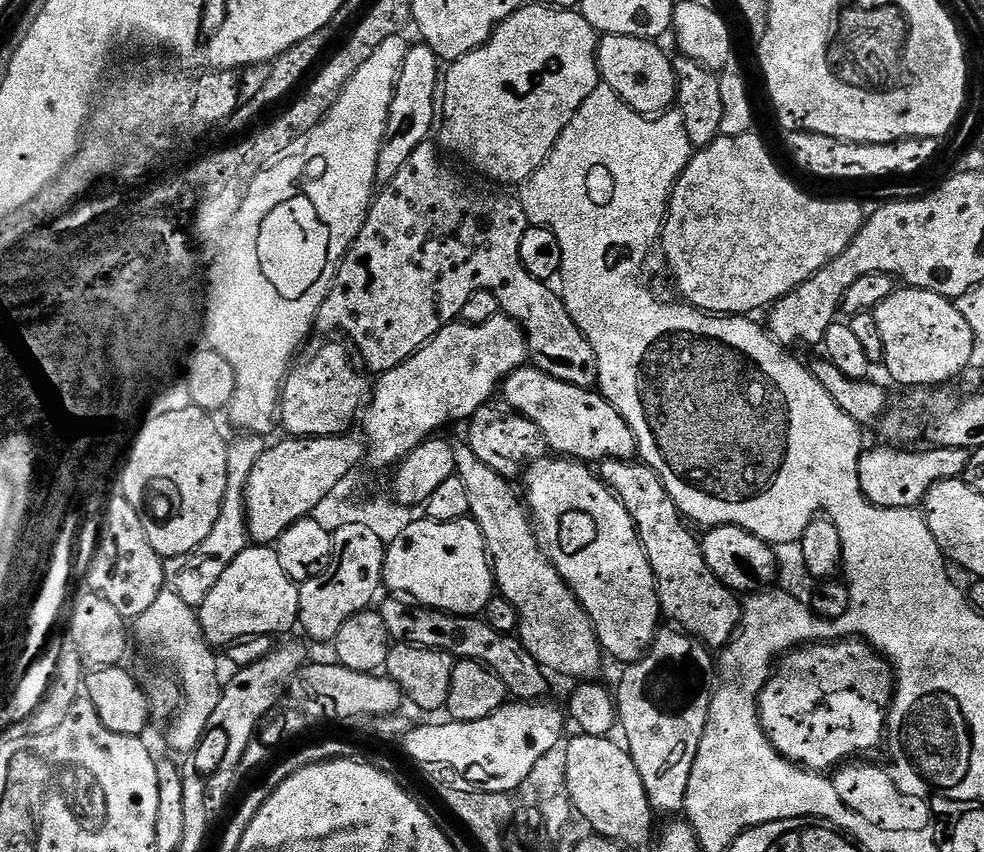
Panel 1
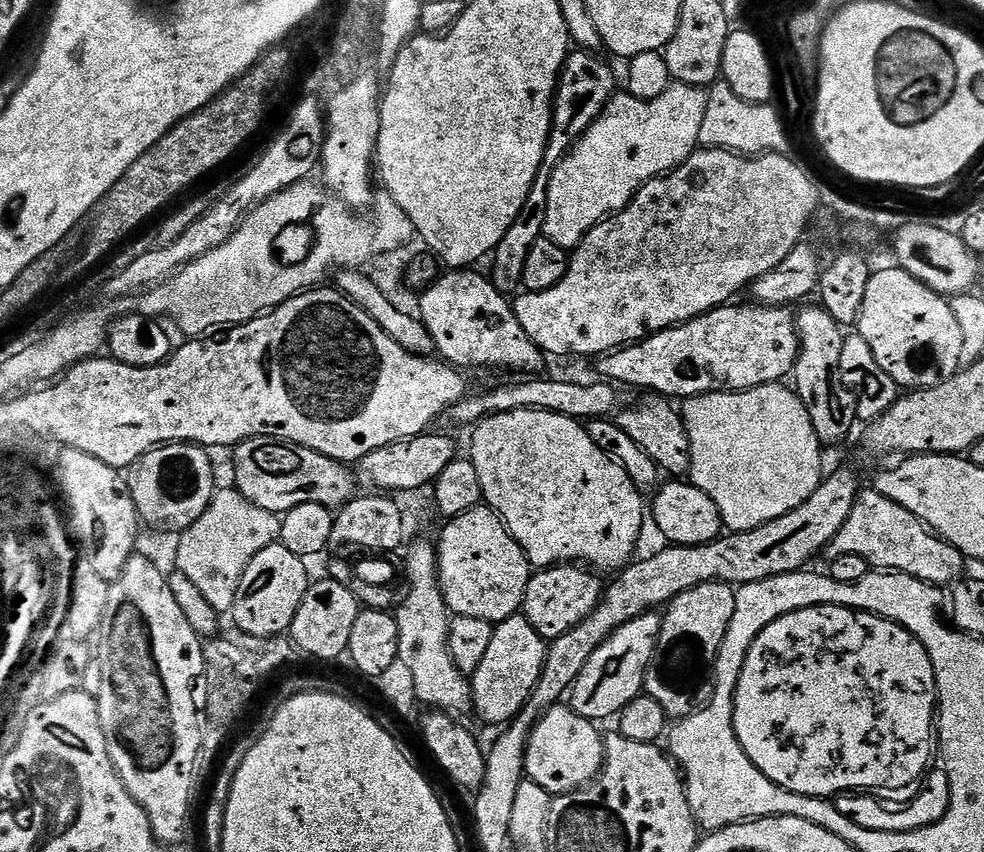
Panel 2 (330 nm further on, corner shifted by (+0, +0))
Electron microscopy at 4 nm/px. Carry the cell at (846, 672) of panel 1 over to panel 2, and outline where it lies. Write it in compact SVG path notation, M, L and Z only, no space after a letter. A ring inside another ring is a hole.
M819 604L813 608L780 616L766 630L754 638L748 648L746 662L742 666L742 674L738 678L736 697L734 698L734 730L742 750L778 786L788 792L802 796L832 798L837 794L846 794L855 790L874 790L870 788L894 788L898 781L906 776L923 777L929 771L928 759L934 756L934 713L937 711L936 675L930 662L930 654L926 654L926 646L910 634L900 624L888 620L884 616L875 616L872 612L857 612L855 608L843 608L833 604Z

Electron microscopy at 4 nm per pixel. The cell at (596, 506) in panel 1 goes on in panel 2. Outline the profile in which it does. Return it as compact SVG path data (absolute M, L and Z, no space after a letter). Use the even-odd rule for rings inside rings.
M523 408L506 414L485 416L479 424L471 429L471 432L472 453L470 453L470 459L474 470L478 470L478 482L482 482L483 503L491 508L500 517L500 521L508 527L508 533L518 542L518 546L526 554L529 565L533 569L543 570L554 568L558 564L579 562L589 569L599 570L601 573L612 571L615 573L617 570L623 569L633 559L632 551L635 550L636 543L640 540L640 531L644 528L644 520L646 524L645 497L636 489L634 482L630 482L626 470L622 470L622 466L617 464L607 452L598 450L598 446L594 446L594 441L590 438L587 427L581 421L573 420L571 416L563 416L557 412Z

